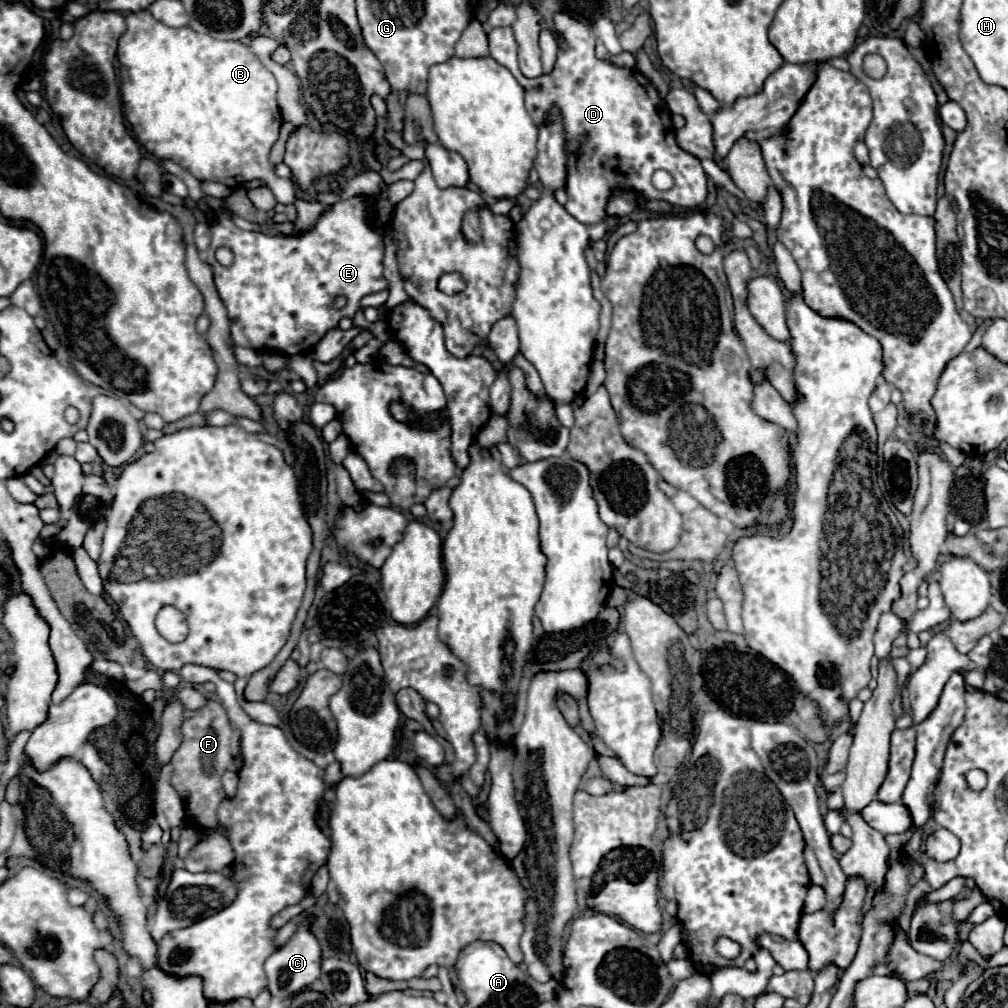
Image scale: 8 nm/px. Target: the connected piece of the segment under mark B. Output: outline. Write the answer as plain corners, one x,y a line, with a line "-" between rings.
137,11
137,13
129,13
125,15
127,21
127,29
125,33
119,37
119,47
117,47
117,59
121,65
121,99
123,99
123,111
127,121
131,123
139,143
143,147
147,147
147,151
151,151
157,159
171,159
177,165
181,165
183,169
187,169
193,177
197,177
199,181
217,181
217,183
235,183
235,179
241,177
241,183
253,181
253,179
263,179
269,189
273,191
273,195
277,197
279,203
289,205
295,201
295,187
292,180
280,179
273,173
271,163
269,163
269,151
271,145
277,141
279,137
279,127
281,127
281,113
277,107
277,81
273,77
273,73
263,67
263,63
257,59
257,55
243,45
241,41
221,41
221,39
211,39
209,35
197,33
191,27
181,27
181,29
173,29
167,27
159,21
153,19
153,15
149,11

